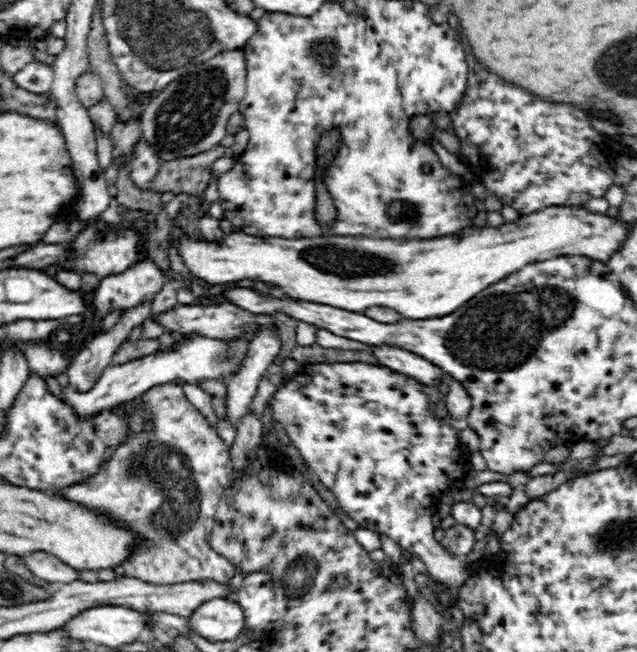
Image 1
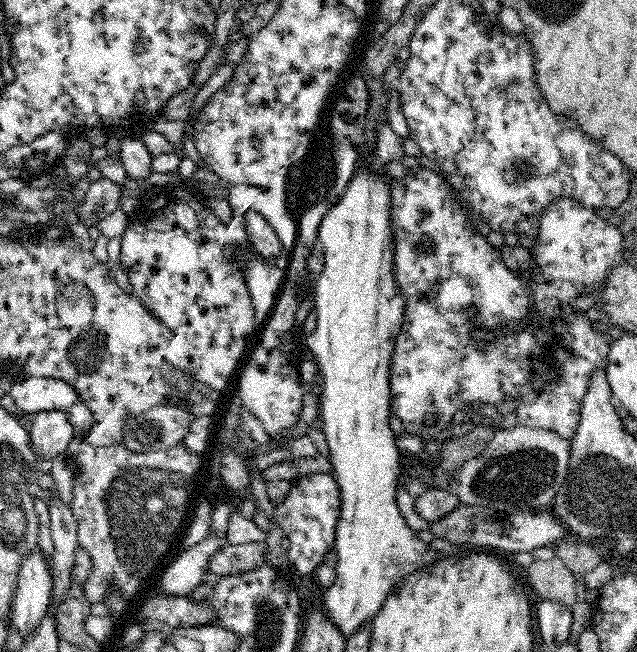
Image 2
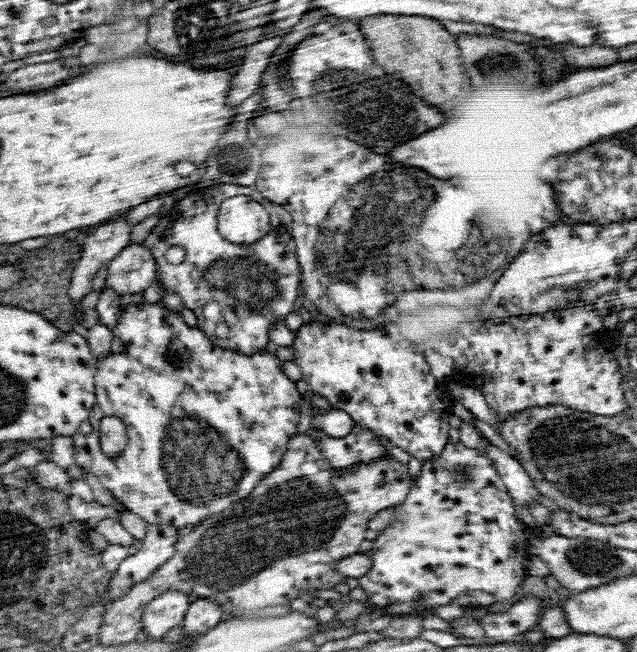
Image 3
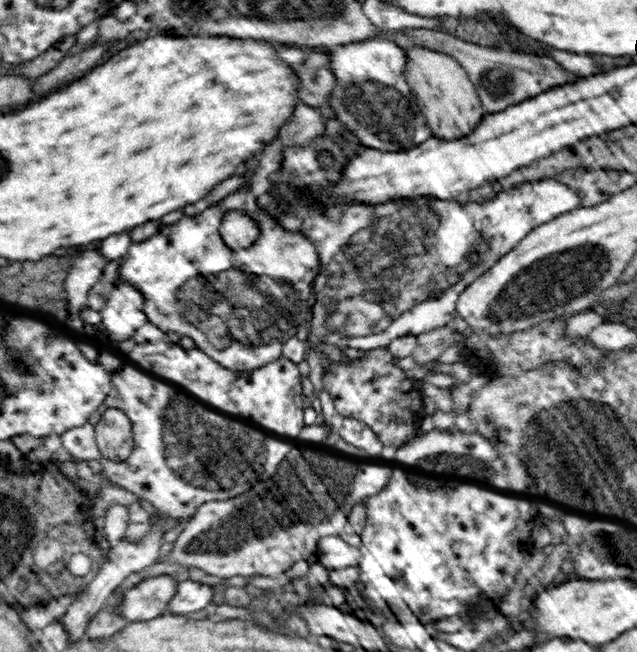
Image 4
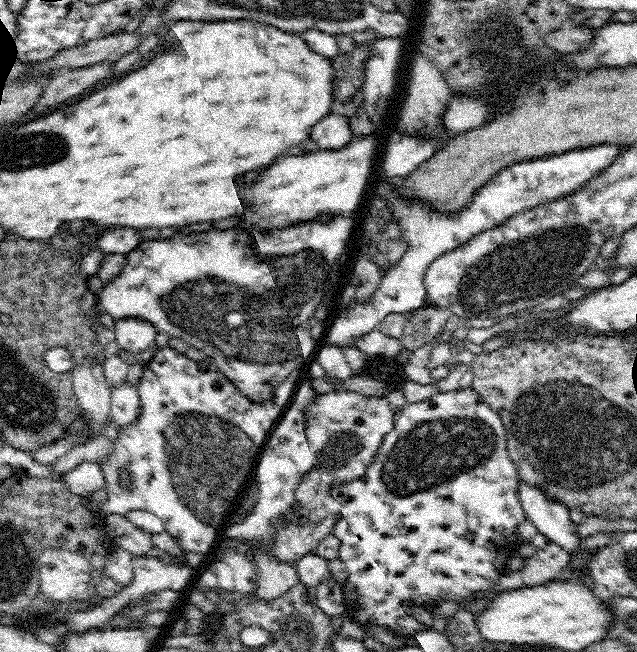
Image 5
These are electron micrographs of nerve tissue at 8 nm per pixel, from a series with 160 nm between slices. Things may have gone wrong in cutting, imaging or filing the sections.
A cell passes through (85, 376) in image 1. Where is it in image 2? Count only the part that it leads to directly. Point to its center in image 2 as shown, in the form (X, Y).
(233, 559)

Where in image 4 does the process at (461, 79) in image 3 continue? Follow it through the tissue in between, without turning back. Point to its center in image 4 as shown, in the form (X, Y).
(452, 107)

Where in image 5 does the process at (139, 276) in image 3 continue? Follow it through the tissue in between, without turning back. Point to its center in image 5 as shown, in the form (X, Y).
(134, 335)

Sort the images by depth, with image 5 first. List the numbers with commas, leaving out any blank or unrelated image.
5, 4, 3, 2, 1

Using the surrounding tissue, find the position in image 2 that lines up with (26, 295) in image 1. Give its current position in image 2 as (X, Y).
(323, 623)

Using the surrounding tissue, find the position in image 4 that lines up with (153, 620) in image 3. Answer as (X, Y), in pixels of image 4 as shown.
(154, 599)

